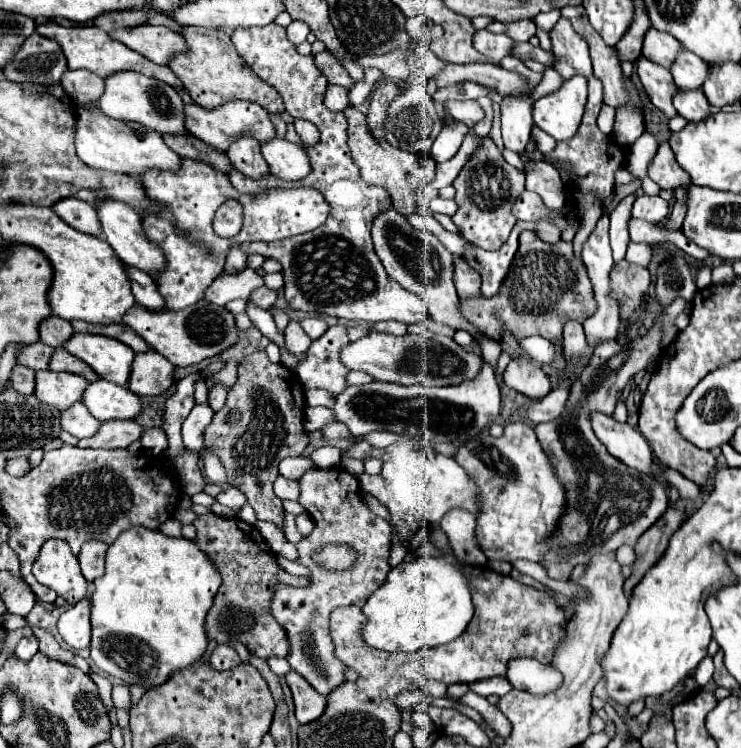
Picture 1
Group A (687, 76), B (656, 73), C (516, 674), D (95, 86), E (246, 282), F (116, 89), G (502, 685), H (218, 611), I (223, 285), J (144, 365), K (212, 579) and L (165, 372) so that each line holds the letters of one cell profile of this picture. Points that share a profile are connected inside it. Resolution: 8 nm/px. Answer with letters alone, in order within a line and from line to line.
A
B
C
D
E I
F
G
H
J L
K

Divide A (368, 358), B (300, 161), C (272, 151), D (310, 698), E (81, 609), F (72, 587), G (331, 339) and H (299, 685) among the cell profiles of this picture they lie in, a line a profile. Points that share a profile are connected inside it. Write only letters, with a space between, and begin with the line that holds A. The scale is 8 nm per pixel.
A
B C
D H
E
F
G

